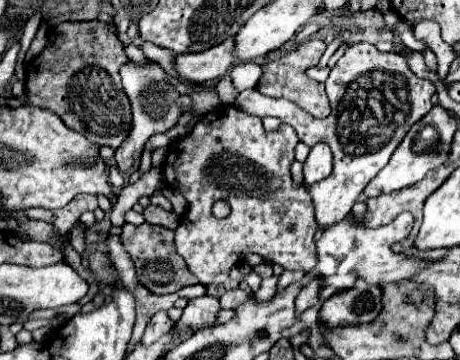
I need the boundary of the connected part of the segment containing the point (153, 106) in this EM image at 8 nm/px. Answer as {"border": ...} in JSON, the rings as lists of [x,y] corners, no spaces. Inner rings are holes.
{"border":[[[127,61],[121,67],[121,79],[123,79],[123,89],[131,101],[133,125],[131,125],[129,137],[115,151],[115,163],[123,175],[131,175],[139,167],[145,141],[153,133],[163,133],[163,131],[169,131],[171,127],[175,127],[179,117],[185,113],[185,107],[179,105],[181,93],[169,83],[165,69],[155,61],[149,61],[149,63]]]}

